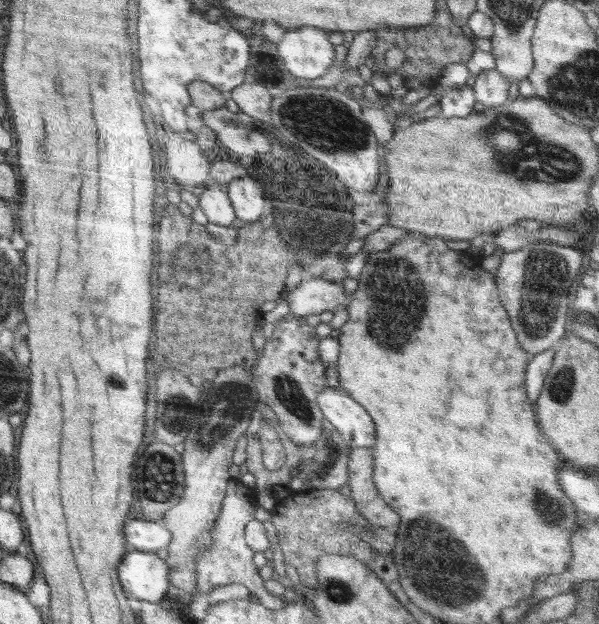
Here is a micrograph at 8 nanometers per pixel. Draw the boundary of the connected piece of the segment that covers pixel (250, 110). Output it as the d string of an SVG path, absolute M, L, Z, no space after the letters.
M258 80L256 84L242 83L234 88L228 96L238 104L242 113L268 124L274 93L269 93L264 84L260 84Z

